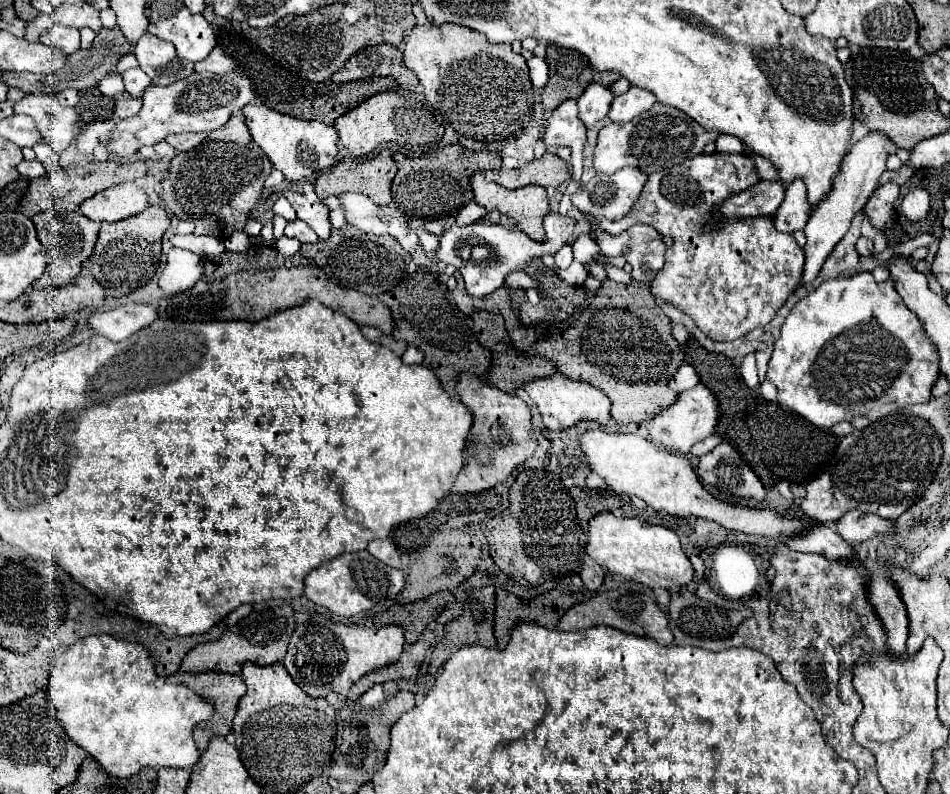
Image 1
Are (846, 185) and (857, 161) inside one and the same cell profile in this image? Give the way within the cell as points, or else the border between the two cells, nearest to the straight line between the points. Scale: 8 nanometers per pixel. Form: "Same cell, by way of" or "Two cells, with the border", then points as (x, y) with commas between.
Same cell, by way of (850, 175)

